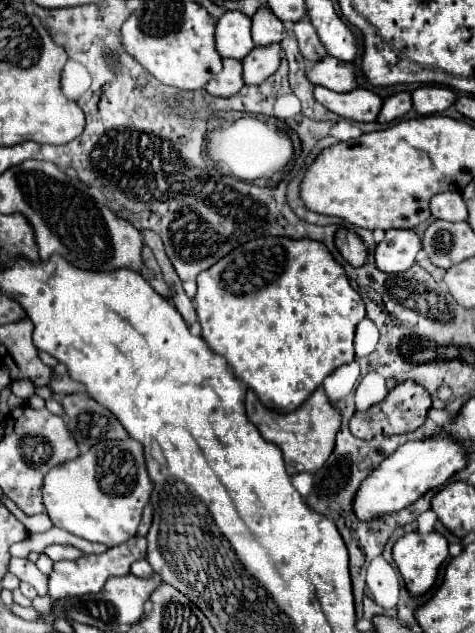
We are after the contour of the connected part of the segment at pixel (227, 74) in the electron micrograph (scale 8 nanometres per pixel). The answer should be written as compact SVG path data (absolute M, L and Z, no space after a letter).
M227 58L227 60L223 60L221 74L217 74L213 80L209 80L209 84L205 84L205 90L213 96L229 98L229 96L237 94L241 86L243 86L243 66L239 60Z

